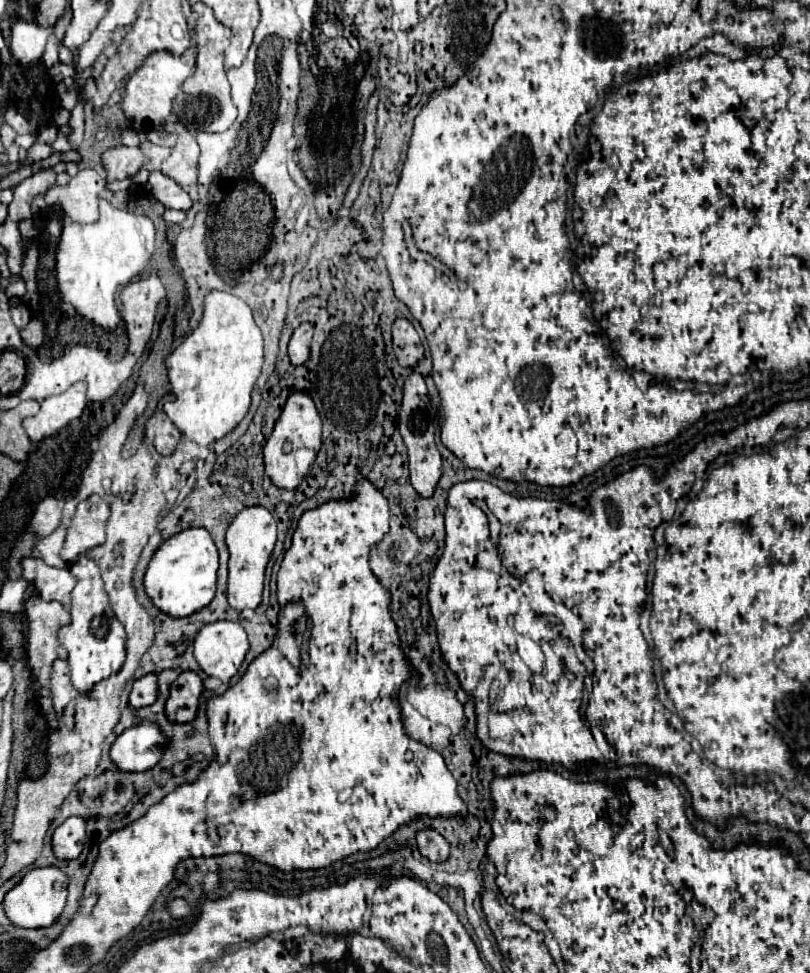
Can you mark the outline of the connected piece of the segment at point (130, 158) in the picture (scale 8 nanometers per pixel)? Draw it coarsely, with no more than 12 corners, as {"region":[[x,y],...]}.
{"region":[[139,147],[103,153],[107,181],[133,177],[143,167]]}

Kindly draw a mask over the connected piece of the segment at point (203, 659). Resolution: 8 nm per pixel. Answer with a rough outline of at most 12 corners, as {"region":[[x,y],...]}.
{"region":[[213,621],[193,647],[207,675],[229,683],[249,651],[239,623]]}

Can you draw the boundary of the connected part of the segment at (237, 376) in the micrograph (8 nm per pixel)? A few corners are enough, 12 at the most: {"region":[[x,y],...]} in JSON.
{"region":[[209,291],[165,361],[165,413],[199,445],[247,415],[263,365],[251,307]]}

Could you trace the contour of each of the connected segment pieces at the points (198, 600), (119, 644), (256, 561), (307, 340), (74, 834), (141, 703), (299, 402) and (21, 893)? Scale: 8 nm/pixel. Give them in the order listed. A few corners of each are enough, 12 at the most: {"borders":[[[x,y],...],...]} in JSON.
{"borders":[[[201,527],[153,553],[143,587],[169,617],[215,595],[217,547]],[[69,565],[71,623],[59,629],[73,685],[89,693],[121,669],[127,635],[99,565]],[[261,505],[229,523],[229,605],[261,603],[277,523]],[[301,323],[289,341],[293,365],[307,361],[313,337],[311,323]],[[69,817],[53,833],[57,859],[77,859],[85,821]],[[157,675],[133,683],[129,707],[147,707],[157,697]],[[301,391],[289,399],[263,449],[281,489],[301,483],[295,451],[321,447],[321,417]],[[31,869],[5,895],[13,925],[55,923],[67,899],[67,875]]]}

